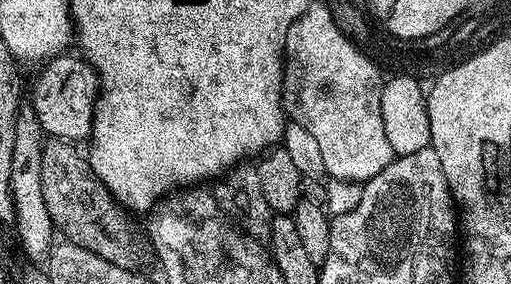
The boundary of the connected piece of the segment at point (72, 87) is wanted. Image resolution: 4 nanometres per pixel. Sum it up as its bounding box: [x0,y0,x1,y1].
[30,53,100,145]

